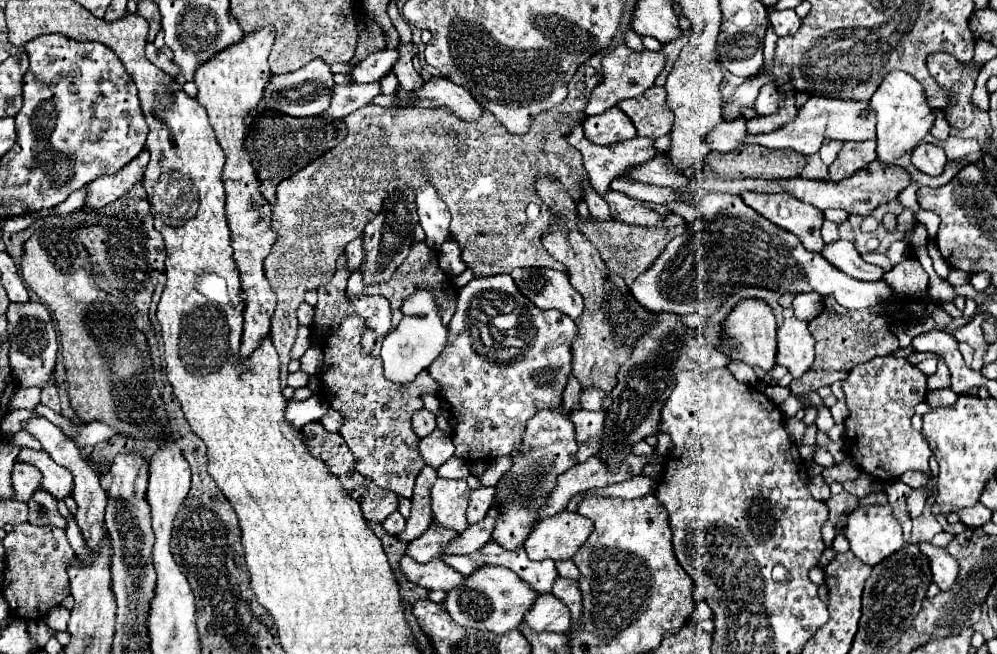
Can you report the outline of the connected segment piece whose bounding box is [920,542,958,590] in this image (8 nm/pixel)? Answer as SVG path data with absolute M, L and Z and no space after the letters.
M920 542L920 550L930 558L934 584L942 590L952 590L952 584L958 582L958 562L938 546Z

